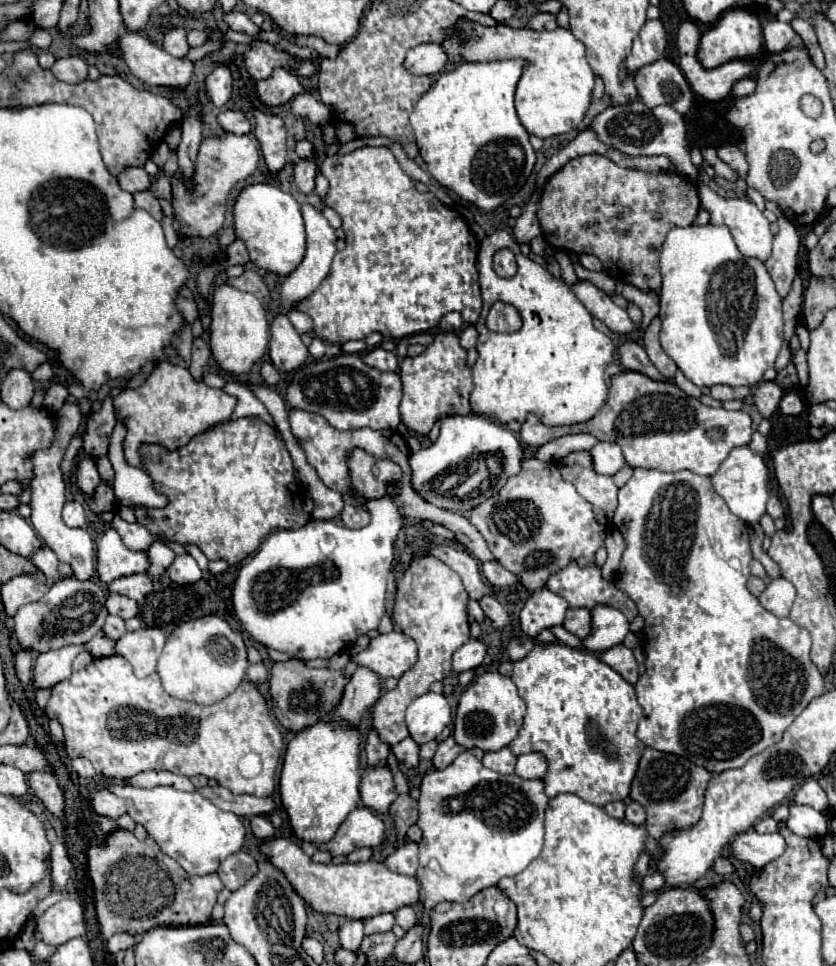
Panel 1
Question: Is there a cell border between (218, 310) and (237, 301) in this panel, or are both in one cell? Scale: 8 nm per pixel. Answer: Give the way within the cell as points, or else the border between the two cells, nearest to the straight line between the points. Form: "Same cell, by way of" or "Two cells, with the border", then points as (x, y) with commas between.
Same cell, by way of (227, 296)

